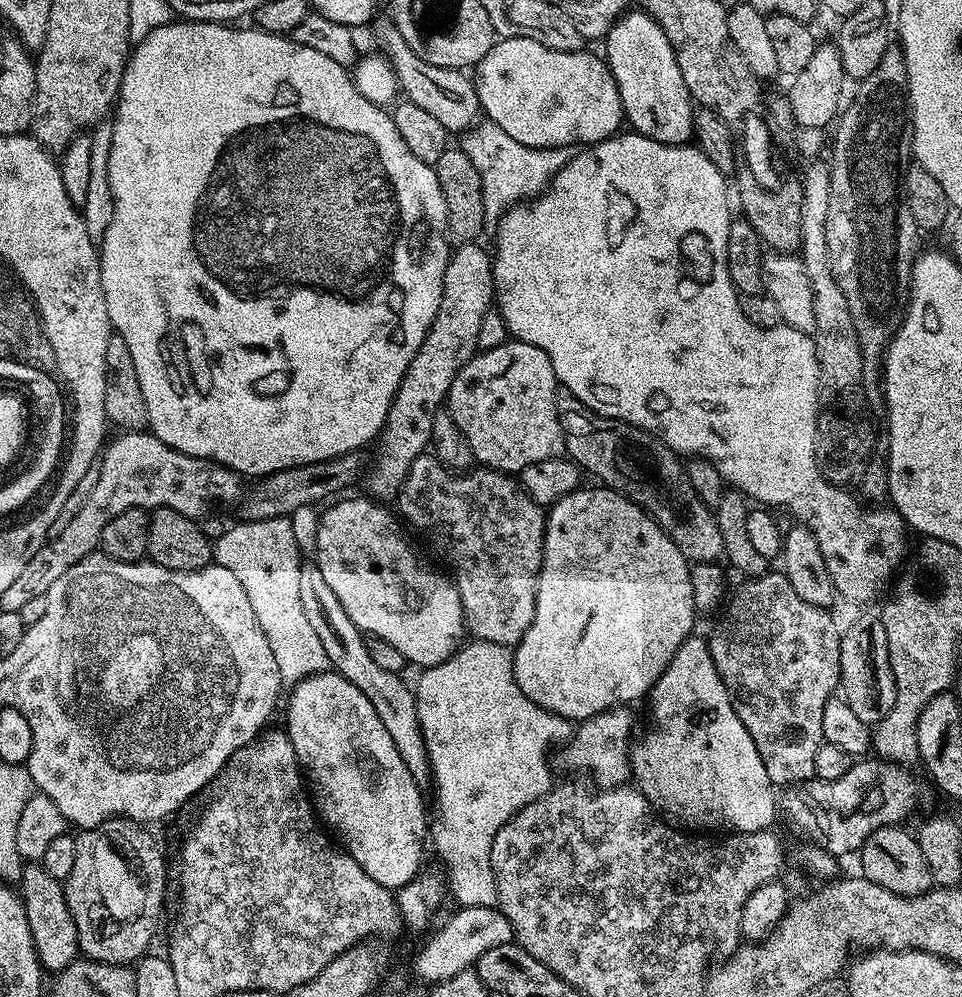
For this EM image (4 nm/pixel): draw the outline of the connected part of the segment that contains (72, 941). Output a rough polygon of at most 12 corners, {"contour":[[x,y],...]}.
{"contour":[[25,863],[18,891],[40,963],[81,955],[63,883]]}

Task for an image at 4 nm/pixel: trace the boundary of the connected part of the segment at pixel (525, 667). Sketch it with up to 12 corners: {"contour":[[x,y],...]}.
{"contour":[[643,508],[547,509],[518,690],[573,722],[647,697],[698,620]]}

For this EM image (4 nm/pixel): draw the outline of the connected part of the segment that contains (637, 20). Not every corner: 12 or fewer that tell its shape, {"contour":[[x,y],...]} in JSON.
{"contour":[[653,16],[603,37],[631,131],[693,139],[694,101]]}

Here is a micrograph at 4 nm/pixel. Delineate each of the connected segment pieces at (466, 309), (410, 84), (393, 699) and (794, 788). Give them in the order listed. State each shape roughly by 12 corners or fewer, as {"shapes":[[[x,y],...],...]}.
{"shapes":[[[480,242],[448,257],[438,314],[362,476],[399,497],[494,304]],[[391,19],[374,24],[403,99],[450,134],[482,116],[461,69],[418,58]],[[314,562],[298,599],[331,671],[358,686],[417,784],[432,775],[415,691],[382,670]],[[860,758],[785,787],[778,808],[835,858],[905,823],[907,767]]]}

